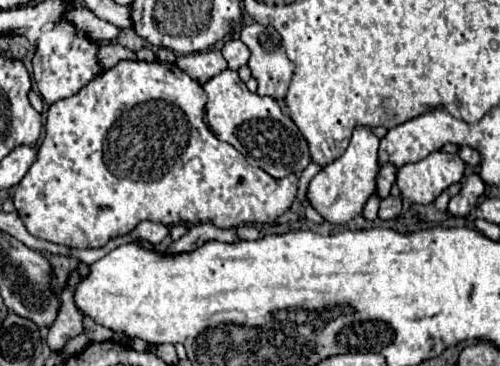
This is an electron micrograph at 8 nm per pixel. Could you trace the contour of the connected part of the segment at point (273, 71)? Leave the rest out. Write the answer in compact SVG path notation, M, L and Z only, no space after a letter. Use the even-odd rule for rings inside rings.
M251 23L241 27L239 39L251 51L247 65L259 83L257 93L283 99L293 75L293 63L285 55L279 33L273 27Z

